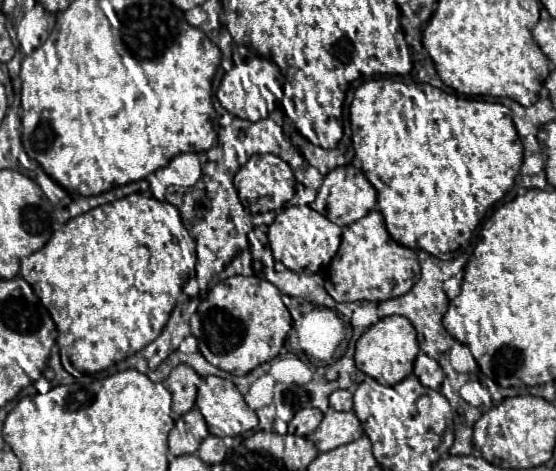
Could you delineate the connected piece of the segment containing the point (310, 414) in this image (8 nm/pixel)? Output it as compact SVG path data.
M314 407L300 409L300 411L294 415L294 419L288 423L288 433L306 437L306 435L310 435L310 433L318 427L318 423L322 421L322 417L324 417L324 415L322 415L320 409L314 409Z

